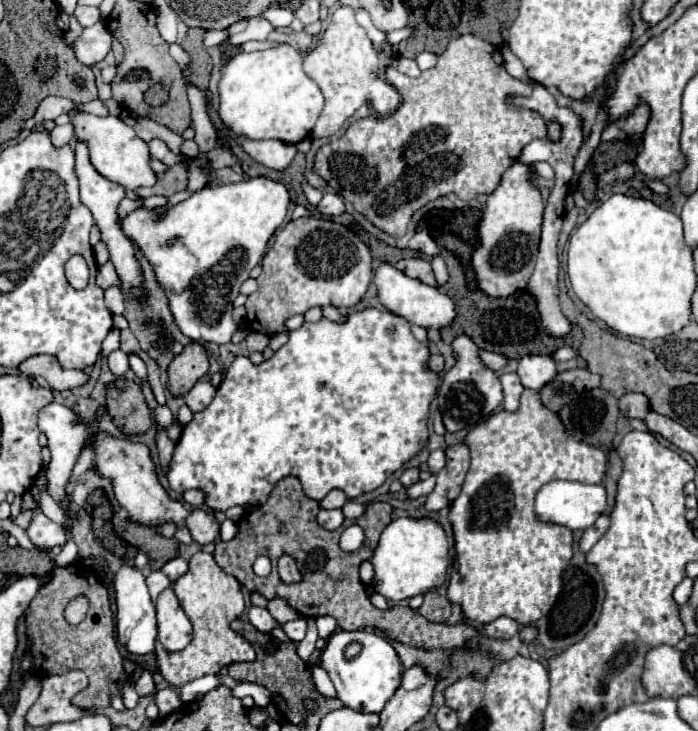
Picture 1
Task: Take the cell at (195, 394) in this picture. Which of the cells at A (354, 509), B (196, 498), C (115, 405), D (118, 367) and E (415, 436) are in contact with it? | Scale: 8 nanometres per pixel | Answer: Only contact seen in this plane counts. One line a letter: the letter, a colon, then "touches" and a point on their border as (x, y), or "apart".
A: apart
B: apart
C: apart
D: apart
E: touches (209, 404)

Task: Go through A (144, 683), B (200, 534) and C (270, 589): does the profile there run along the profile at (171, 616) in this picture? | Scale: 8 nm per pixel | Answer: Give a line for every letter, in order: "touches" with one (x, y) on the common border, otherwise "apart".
A: apart
B: apart
C: apart

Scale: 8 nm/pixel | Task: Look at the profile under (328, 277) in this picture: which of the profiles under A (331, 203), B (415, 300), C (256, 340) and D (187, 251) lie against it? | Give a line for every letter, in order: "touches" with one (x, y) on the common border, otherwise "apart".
A: touches (322, 216)
B: touches (372, 274)
C: touches (261, 333)
D: touches (264, 255)

